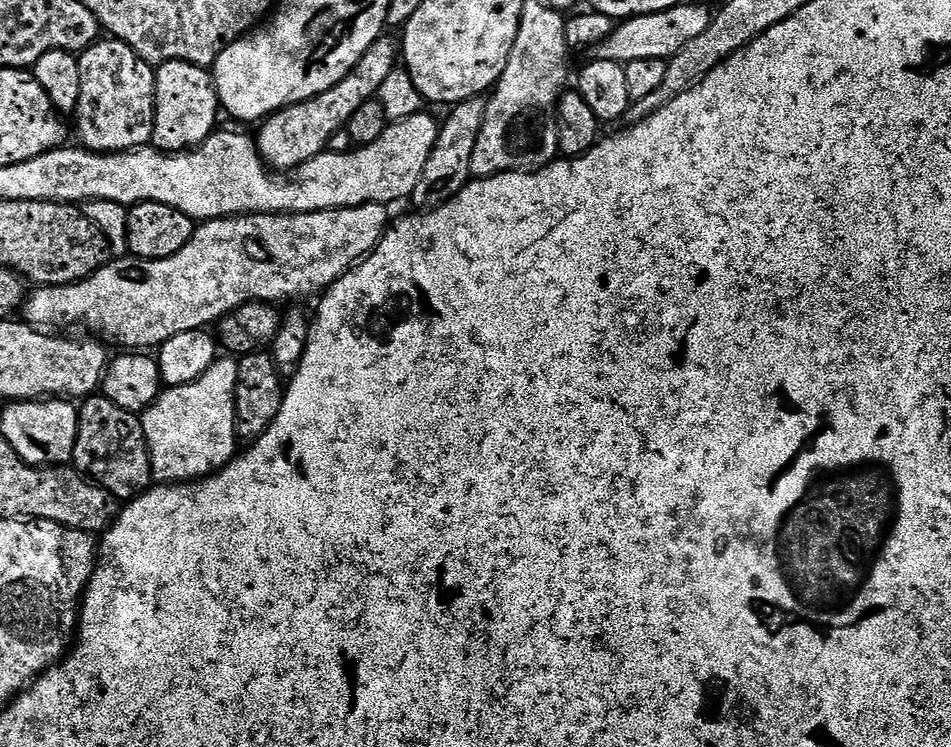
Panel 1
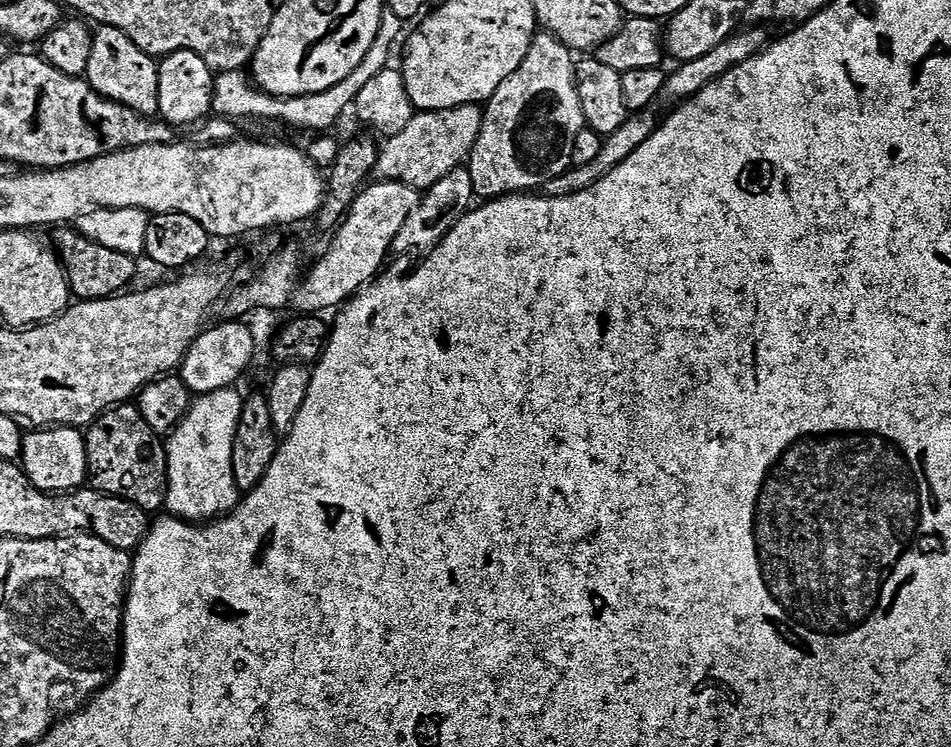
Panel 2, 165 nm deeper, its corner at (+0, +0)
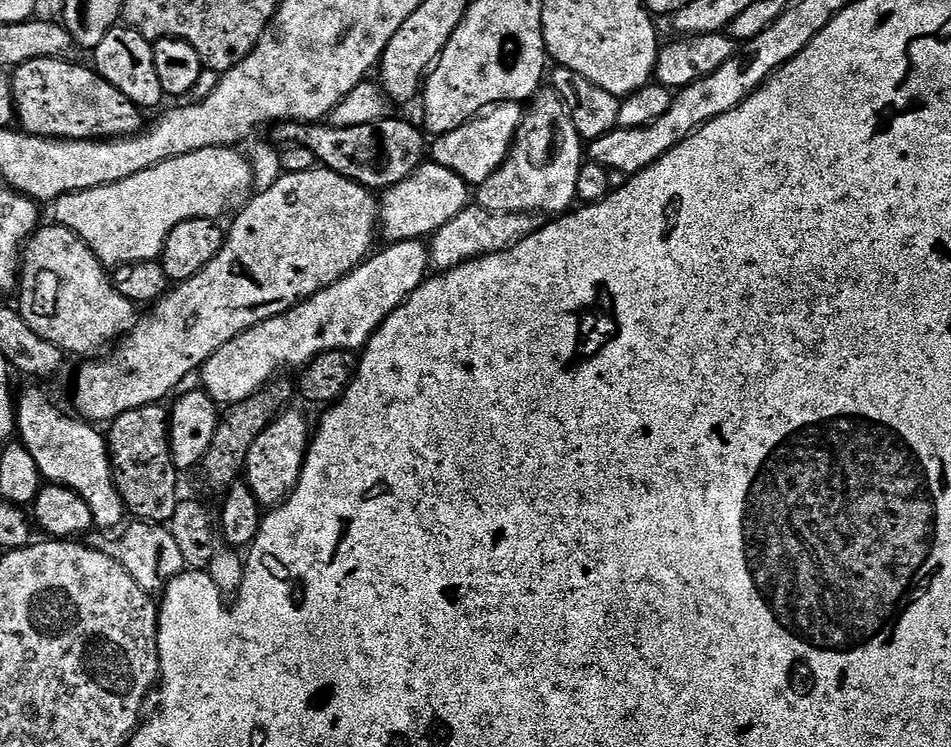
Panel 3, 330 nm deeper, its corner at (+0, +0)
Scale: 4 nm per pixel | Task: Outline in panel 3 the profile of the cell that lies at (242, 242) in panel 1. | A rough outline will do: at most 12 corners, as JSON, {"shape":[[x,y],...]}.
{"shape":[[425,162],[383,189],[378,228],[435,236],[470,204],[454,170]]}

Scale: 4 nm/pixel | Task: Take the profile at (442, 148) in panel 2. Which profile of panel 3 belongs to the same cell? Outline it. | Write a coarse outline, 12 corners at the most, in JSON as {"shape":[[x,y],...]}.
{"shape":[[495,105],[435,137],[431,163],[479,186],[502,166],[521,119]]}

